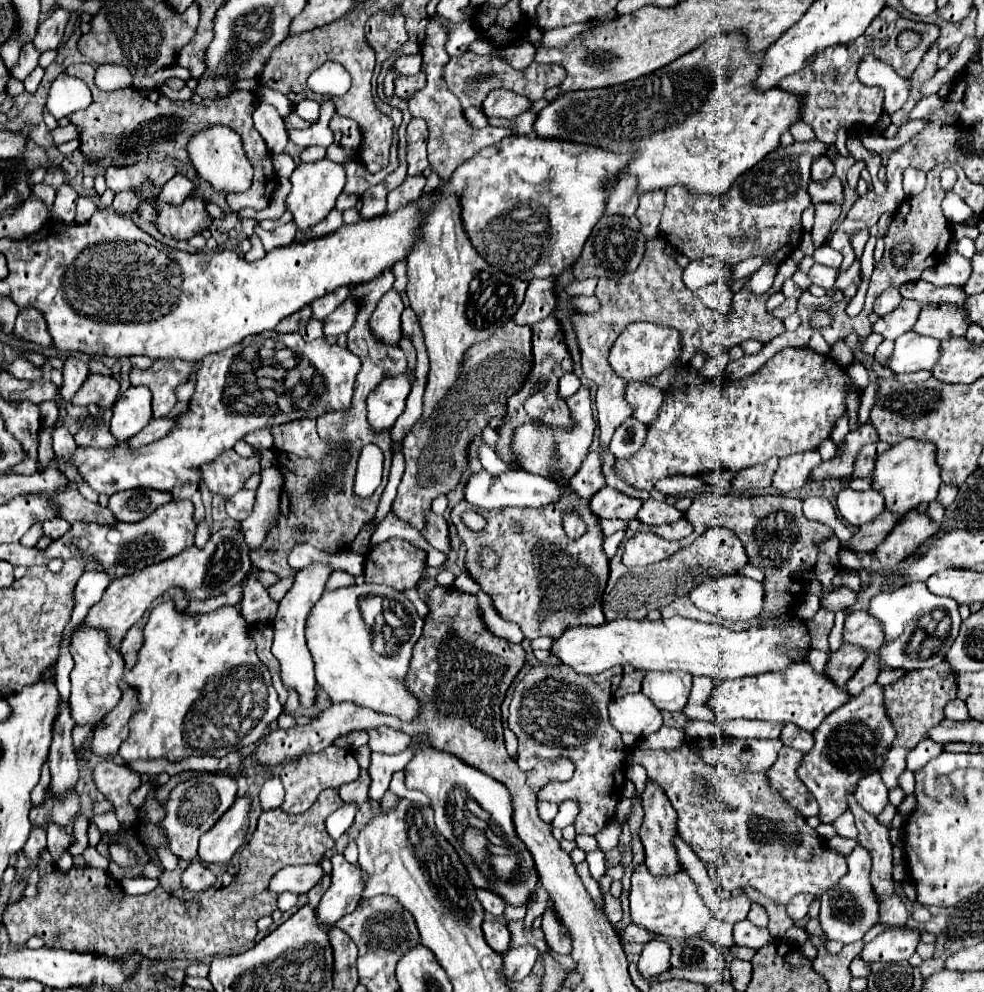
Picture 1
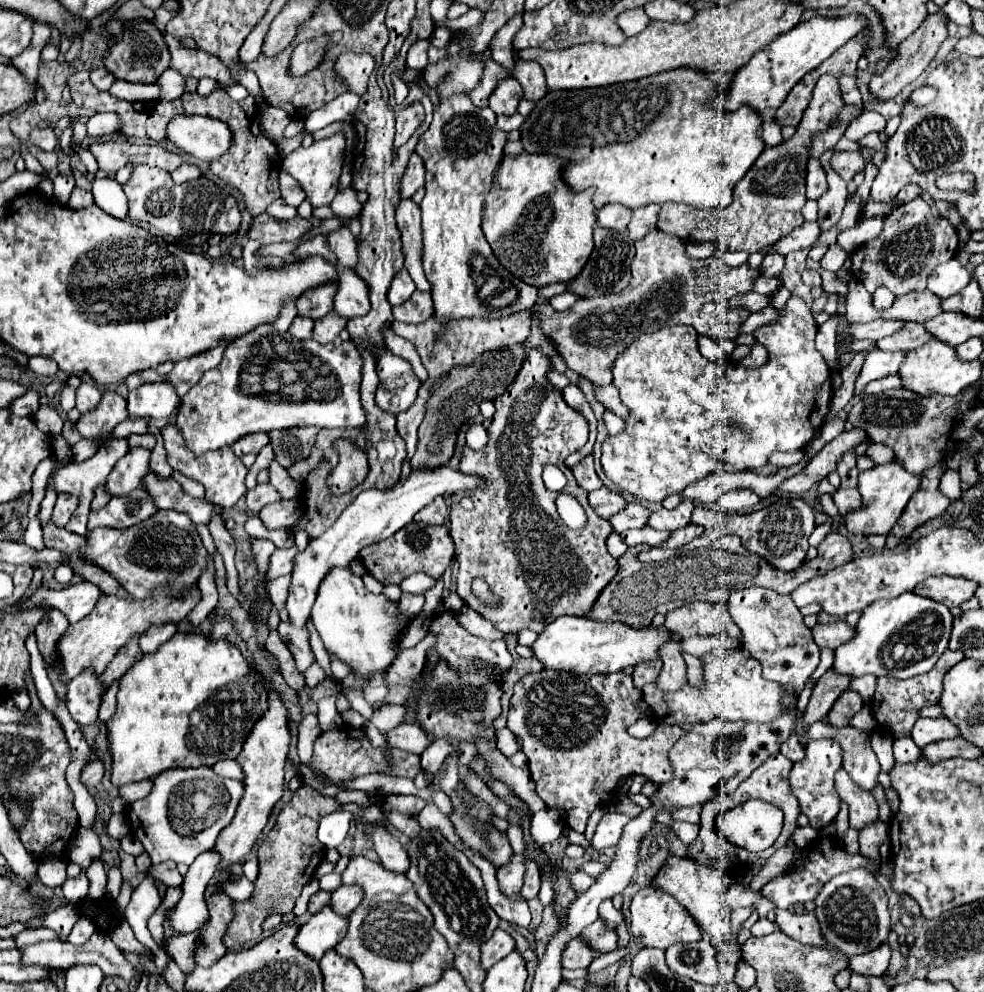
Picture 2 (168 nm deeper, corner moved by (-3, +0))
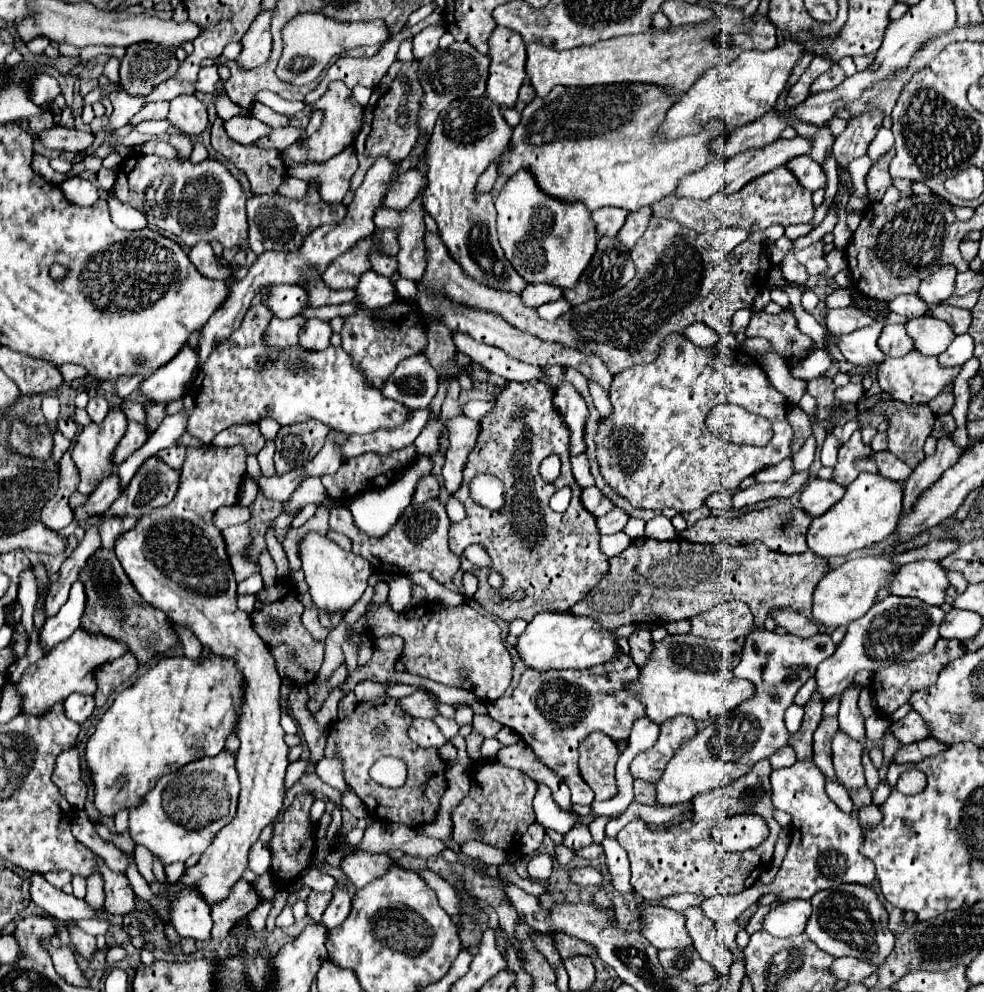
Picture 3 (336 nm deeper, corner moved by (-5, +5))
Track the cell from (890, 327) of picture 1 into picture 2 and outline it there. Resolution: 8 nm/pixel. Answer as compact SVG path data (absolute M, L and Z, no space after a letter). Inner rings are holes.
M875 319L871 323L851 323L849 337L879 341L887 335L893 335L897 329L901 329L901 325L903 325L903 321L887 321L887 319Z

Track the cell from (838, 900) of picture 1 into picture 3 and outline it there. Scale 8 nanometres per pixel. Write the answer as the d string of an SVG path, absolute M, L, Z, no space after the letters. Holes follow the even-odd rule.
M841 884L837 888L821 890L811 898L813 916L805 928L805 934L827 954L855 956L881 966L891 954L895 936L889 930L889 914L871 886L865 884Z

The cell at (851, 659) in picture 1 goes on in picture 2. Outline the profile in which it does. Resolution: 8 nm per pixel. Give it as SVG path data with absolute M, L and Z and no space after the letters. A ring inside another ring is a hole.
M831 669L817 681L813 693L811 693L811 699L809 699L809 705L807 705L807 711L803 715L803 721L805 725L809 727L811 723L815 721L821 721L825 719L825 715L829 713L829 709L833 707L833 701L847 689L849 681L853 677L843 677L843 675L835 675Z

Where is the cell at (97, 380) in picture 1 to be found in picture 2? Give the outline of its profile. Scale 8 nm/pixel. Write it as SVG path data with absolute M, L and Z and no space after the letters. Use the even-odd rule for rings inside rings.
M107 391L107 393L103 393L103 399L97 405L97 409L81 415L81 419L75 427L81 433L81 437L97 441L97 439L105 439L107 435L111 435L113 429L125 419L129 419L127 401L119 393Z

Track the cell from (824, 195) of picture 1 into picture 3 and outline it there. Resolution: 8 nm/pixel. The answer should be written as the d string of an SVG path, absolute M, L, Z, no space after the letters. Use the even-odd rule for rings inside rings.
M799 156L797 160L789 160L789 168L797 172L797 180L801 180L801 186L805 186L807 190L815 192L819 188L825 188L825 172L811 156Z

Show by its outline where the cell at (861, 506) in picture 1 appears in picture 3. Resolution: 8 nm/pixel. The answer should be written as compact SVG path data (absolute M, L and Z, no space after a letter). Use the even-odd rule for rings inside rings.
M815 478L801 492L801 504L803 504L803 510L809 512L811 516L821 516L835 502L839 502L841 496L845 496L845 486L841 486L833 480Z

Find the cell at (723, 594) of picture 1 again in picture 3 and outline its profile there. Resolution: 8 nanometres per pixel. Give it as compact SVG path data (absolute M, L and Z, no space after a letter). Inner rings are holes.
M753 624L745 636L741 662L733 672L735 676L747 678L755 684L755 698L737 706L733 712L715 718L705 730L699 730L691 738L691 744L689 738L679 744L665 768L665 774L657 782L655 806L679 806L717 786L727 786L745 776L759 760L769 758L779 748L787 746L791 732L785 726L785 710L793 704L797 690L833 652L835 642L829 634L817 634L805 640L793 634L777 634L765 626Z

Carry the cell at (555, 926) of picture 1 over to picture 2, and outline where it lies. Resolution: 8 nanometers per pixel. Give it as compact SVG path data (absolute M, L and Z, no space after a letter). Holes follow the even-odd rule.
M573 939L563 953L563 967L565 969L587 969L593 959L595 959L593 951L585 947L583 941Z

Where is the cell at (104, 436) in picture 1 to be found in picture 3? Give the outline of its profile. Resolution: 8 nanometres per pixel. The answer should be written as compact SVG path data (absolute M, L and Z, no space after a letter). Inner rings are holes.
M129 422L125 436L119 440L117 448L113 450L113 456L111 456L113 468L119 468L119 464L121 464L127 456L131 456L133 450L137 450L137 448L141 448L141 446L145 444L145 440L147 440L145 428L143 428L141 424L137 424L137 422Z

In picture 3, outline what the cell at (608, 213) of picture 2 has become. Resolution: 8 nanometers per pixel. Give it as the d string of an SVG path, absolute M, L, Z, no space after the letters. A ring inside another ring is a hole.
M605 206L605 208L599 208L595 212L591 212L591 218L597 226L597 232L599 234L605 234L605 236L615 236L621 226L625 224L625 218L627 218L627 210L625 208L611 208L611 206Z

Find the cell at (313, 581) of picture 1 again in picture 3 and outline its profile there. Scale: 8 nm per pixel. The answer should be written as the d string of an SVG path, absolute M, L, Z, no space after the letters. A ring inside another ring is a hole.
M419 456L409 468L405 468L399 476L395 476L387 486L383 488L375 488L375 490L367 490L361 492L357 496L351 498L349 502L349 510L353 514L353 524L367 536L373 538L381 538L387 536L389 530L393 528L393 524L399 520L399 516L403 514L403 510L411 504L413 494L417 490L417 484L423 476L431 476L433 474L433 460L427 456Z

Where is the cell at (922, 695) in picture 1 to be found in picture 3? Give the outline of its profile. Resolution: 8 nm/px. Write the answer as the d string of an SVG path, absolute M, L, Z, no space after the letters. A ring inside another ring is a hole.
M941 638L937 642L937 648L933 652L929 652L929 656L921 656L921 660L913 660L913 664L893 664L889 668L881 668L881 672L873 674L873 692L877 698L877 706L885 716L891 716L899 706L903 706L905 702L911 700L911 696L917 690L929 688L931 684L937 682L939 672L955 658L961 658L967 654L967 648L959 642L959 640L945 640Z

